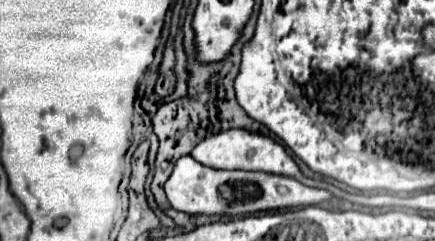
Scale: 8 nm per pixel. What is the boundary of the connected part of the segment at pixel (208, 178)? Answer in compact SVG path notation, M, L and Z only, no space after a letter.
M182 156L172 176L164 184L166 198L170 206L178 212L184 212L188 216L244 216L254 212L272 212L272 210L290 210L290 208L302 208L302 206L316 206L332 198L328 190L308 188L298 180L286 178L286 176L268 176L260 172L216 172L210 168L204 168L202 164L196 164L190 156Z

